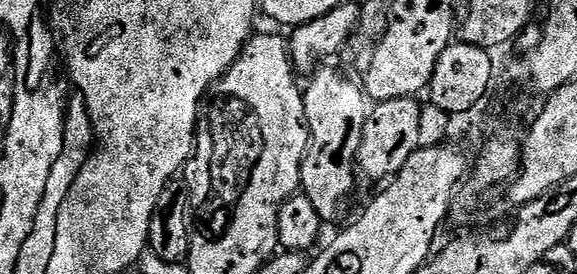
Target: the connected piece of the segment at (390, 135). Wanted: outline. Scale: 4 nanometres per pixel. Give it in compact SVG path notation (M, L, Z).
M400 97L390 101L378 101L373 106L371 115L367 119L367 127L363 131L361 151L357 156L359 169L373 181L388 182L396 177L397 172L415 155L417 149L422 148L419 139L421 114L423 105L417 97Z

